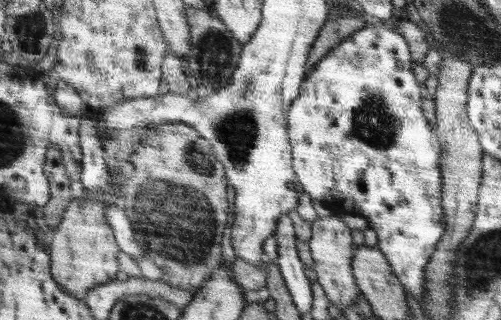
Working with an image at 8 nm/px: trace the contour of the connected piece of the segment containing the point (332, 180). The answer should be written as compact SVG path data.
M372 21L364 26L360 31L355 32L352 37L341 41L334 47L321 61L318 61L312 69L312 73L304 79L300 98L292 103L288 112L288 139L294 148L294 166L296 176L299 177L302 190L311 198L318 199L338 216L361 215L370 221L370 227L377 233L377 245L390 261L394 274L403 284L406 292L410 292L419 303L423 302L424 282L426 282L426 267L430 256L434 253L436 244L442 239L445 230L445 219L441 202L442 172L439 168L439 157L441 156L441 145L438 137L434 135L432 127L428 125L426 117L422 115L422 89L418 85L415 73L412 73L412 61L410 61L410 51L402 35L398 35L396 30L388 29L387 23Z

